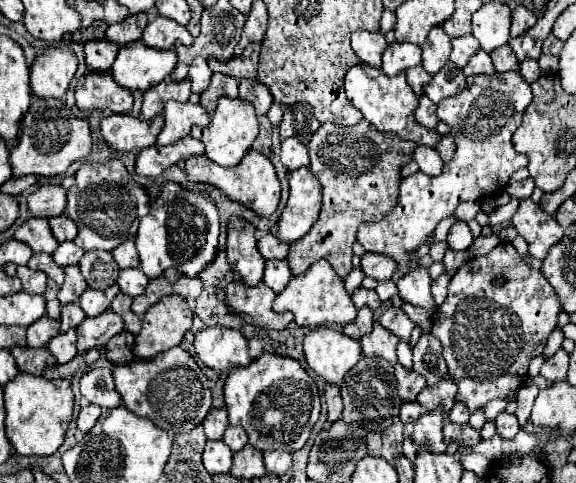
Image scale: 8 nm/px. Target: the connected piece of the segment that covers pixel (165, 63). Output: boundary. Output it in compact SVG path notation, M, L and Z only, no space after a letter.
M141 40L121 46L111 74L119 86L129 90L147 90L165 80L177 64L173 50L153 50Z

